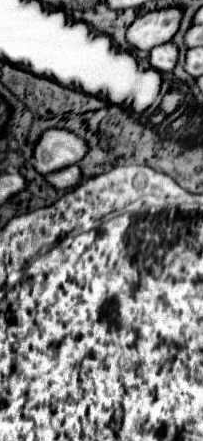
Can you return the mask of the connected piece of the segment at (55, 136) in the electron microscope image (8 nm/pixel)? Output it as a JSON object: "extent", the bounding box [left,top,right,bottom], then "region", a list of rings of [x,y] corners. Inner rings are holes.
{"extent":[34,130,88,174],"region":[[[46,130],[34,148],[36,170],[40,174],[50,174],[54,170],[78,164],[88,154],[88,144],[84,138],[68,130]]]}

